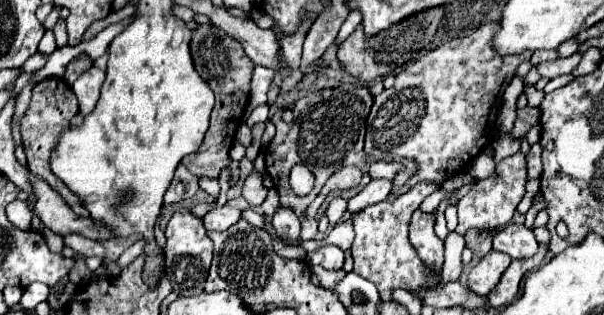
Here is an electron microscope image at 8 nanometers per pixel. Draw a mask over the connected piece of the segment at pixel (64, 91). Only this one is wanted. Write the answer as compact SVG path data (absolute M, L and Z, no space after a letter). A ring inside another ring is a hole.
M44 79L40 83L36 83L34 91L32 91L32 99L28 105L28 111L22 117L22 143L26 149L26 157L28 157L28 169L36 175L42 175L42 179L56 191L62 195L62 199L70 205L70 209L78 215L78 217L88 217L88 211L82 207L80 199L76 199L76 195L72 191L68 191L68 187L64 187L64 183L60 183L60 179L56 179L56 175L52 175L50 167L48 167L48 159L52 155L52 147L56 145L56 139L60 137L60 131L64 127L70 125L70 119L78 113L78 101L74 91L66 85L64 79Z

